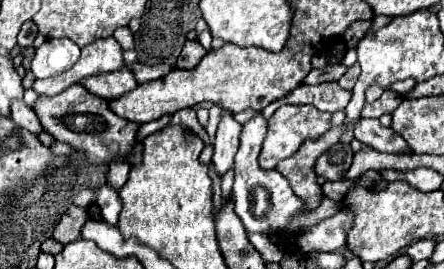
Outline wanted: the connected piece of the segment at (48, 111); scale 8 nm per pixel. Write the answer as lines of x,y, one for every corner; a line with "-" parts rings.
72,85
54,97
40,95
32,109
36,111
44,131
48,131
56,141
68,143
82,151
88,151
88,159
92,159
92,163
104,163
108,159
112,161
112,159
124,157
124,155
128,155
130,163
140,161
142,145
136,143
136,131
140,125
120,119
116,113
112,113
106,107
104,99
92,95
82,85

